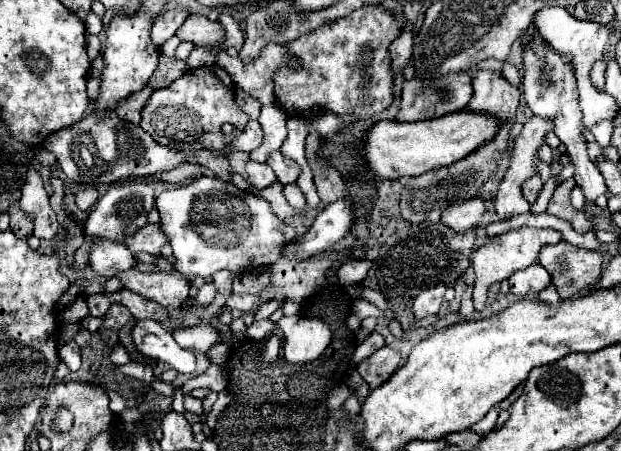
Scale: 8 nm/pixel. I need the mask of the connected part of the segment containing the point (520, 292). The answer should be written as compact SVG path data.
M533 264L521 272L511 274L511 278L509 278L511 294L515 294L519 298L537 296L547 284L551 284L551 278L549 278L549 272L541 264Z

